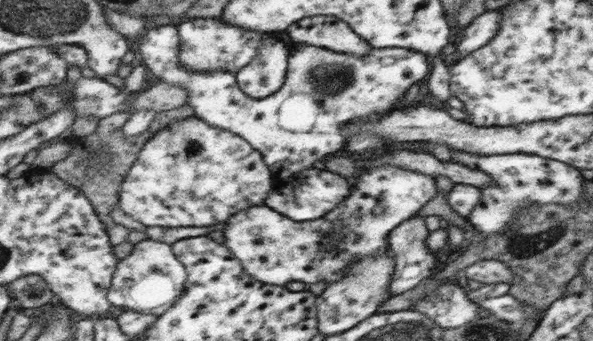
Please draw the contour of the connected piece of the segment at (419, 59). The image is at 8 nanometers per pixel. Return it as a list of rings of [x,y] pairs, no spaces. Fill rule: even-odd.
[[[179,26],[149,29],[141,35],[139,44],[145,66],[162,81],[187,87],[191,91],[188,104],[195,106],[197,116],[249,141],[263,154],[273,178],[281,182],[313,169],[315,162],[328,160],[335,154],[345,144],[341,124],[369,115],[386,116],[395,110],[399,98],[429,72],[427,55],[407,48],[371,48],[371,54],[357,58],[353,54],[297,43],[288,58],[284,86],[269,97],[256,99],[240,89],[232,72],[187,70],[181,64]]]

